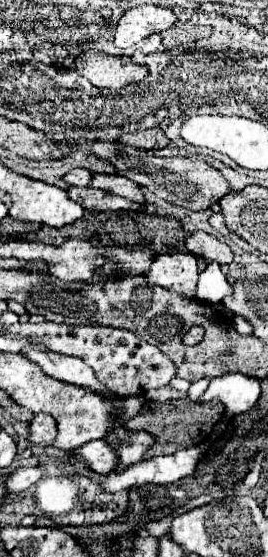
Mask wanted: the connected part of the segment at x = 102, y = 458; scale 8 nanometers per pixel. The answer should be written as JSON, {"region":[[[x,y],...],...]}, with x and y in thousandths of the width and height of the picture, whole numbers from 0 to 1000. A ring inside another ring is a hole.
{"region":[[[340,790],[272,808],[272,822],[310,826],[347,847],[407,851],[437,837],[437,815],[392,797],[392,790]]]}

